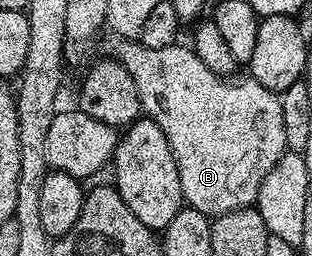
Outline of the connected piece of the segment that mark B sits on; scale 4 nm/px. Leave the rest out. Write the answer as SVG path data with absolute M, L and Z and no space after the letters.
M122 39L117 44L116 59L136 83L142 113L164 131L164 139L168 139L168 147L172 147L176 171L180 171L183 202L211 219L228 211L251 208L257 202L268 171L288 152L281 96L268 91L268 87L260 87L260 83L252 79L234 81L238 79L227 79L223 74L208 71L189 44L159 49L144 47L137 39Z

